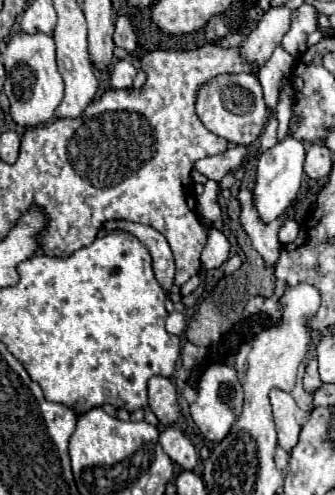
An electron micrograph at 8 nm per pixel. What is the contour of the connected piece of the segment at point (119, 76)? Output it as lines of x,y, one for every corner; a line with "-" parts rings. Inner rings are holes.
119,60
111,70
111,88
115,88
115,90
131,88
135,74
137,74
137,70
129,60

